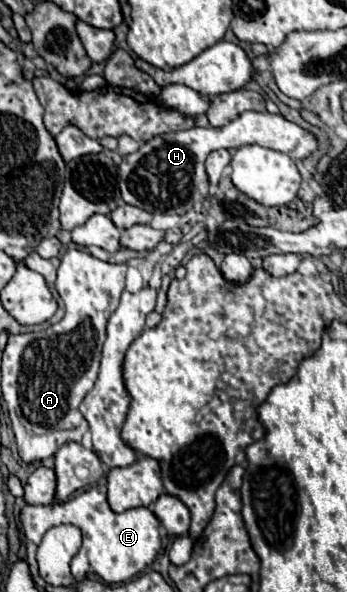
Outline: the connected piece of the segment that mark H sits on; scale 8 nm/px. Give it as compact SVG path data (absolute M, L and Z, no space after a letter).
M244 111L224 127L192 127L186 131L164 133L146 141L136 153L122 159L122 179L120 191L128 205L140 207L148 213L186 213L196 201L204 201L208 195L208 177L204 171L206 157L216 149L238 149L242 145L258 143L268 149L282 151L294 161L302 161L312 155L318 147L316 135L308 129L288 121L282 115L272 115L268 111Z

